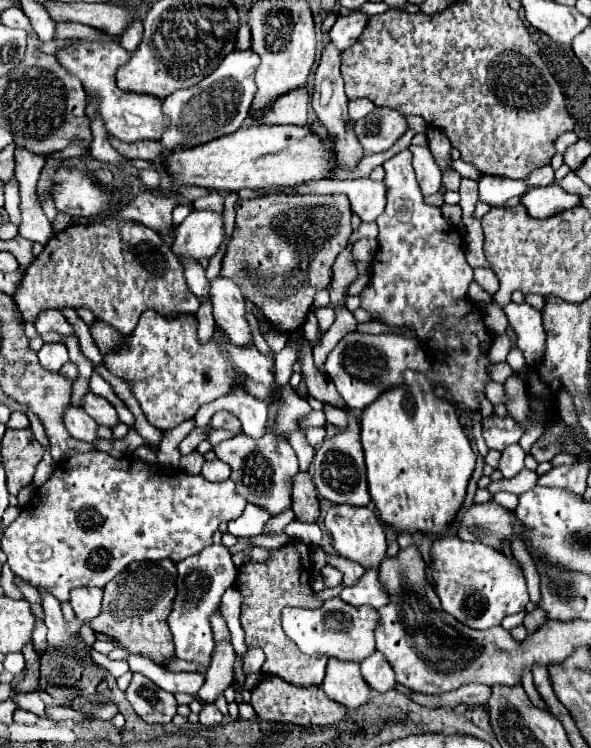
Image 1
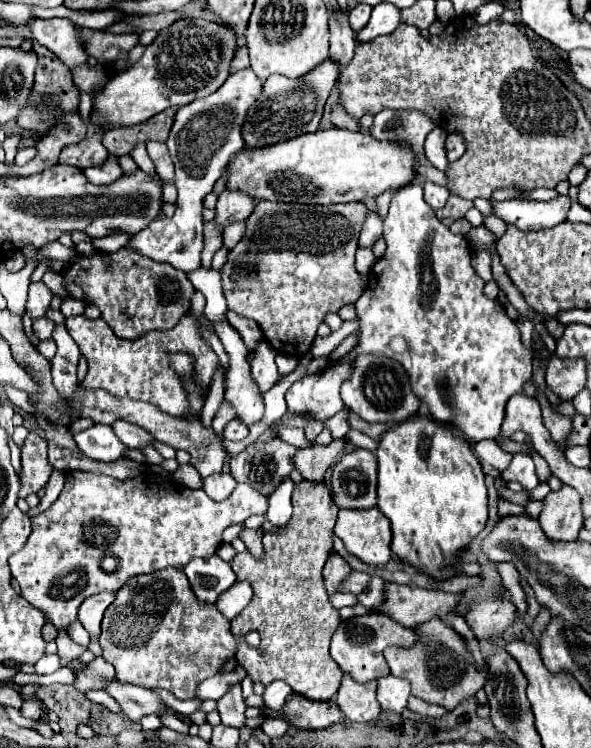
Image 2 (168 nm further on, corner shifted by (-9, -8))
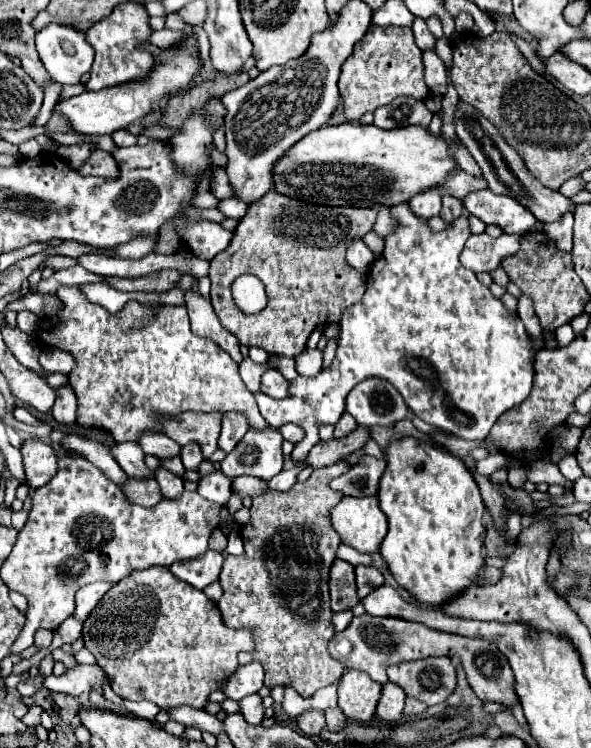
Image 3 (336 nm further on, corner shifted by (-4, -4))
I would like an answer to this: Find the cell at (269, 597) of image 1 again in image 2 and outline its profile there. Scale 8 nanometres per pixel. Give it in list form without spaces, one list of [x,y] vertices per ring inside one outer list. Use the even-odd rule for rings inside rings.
[[[303,480],[299,486],[293,490],[293,516],[287,526],[283,526],[277,534],[265,534],[263,536],[263,546],[265,546],[265,560],[255,560],[247,550],[235,554],[235,558],[229,562],[233,572],[237,574],[237,580],[249,580],[253,586],[253,598],[247,604],[247,608],[231,620],[231,632],[235,634],[239,646],[237,646],[237,664],[241,664],[247,674],[253,678],[253,682],[263,682],[269,684],[273,680],[283,680],[287,682],[293,692],[309,698],[309,700],[331,700],[333,694],[339,688],[341,682],[341,668],[337,662],[331,658],[329,653],[331,634],[335,632],[335,626],[339,626],[339,610],[335,610],[327,598],[327,590],[323,586],[323,564],[331,552],[333,540],[333,526],[337,520],[339,508],[335,506],[331,492],[323,482],[313,484]],[[249,632],[259,632],[261,644],[257,648],[249,646],[245,636]]]

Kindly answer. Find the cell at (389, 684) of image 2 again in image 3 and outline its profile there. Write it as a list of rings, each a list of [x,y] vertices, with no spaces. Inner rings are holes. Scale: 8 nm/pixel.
[[[386,682],[382,688],[382,698],[376,708],[376,716],[386,722],[398,722],[402,718],[404,708],[404,690],[400,686],[394,686],[392,682]]]

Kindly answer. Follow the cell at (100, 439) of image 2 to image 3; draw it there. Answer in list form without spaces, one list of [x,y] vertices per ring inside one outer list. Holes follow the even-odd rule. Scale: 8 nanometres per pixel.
[[[122,442],[122,444],[114,444],[110,448],[110,452],[114,454],[116,462],[120,464],[120,468],[130,476],[130,478],[154,478],[154,472],[144,464],[144,452],[138,444],[130,444],[130,442]]]

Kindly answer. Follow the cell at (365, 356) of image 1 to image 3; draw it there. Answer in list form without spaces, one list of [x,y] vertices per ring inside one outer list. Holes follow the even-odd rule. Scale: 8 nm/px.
[[[368,378],[354,386],[354,390],[346,398],[346,412],[350,412],[358,426],[390,426],[402,418],[406,418],[408,408],[404,406],[404,398],[390,386],[390,382],[382,382],[378,378]]]

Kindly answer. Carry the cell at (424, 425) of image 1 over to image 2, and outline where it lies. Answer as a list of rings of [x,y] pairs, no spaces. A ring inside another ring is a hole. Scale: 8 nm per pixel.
[[[409,416],[407,420],[391,426],[379,440],[377,448],[377,496],[379,510],[389,518],[393,530],[391,550],[407,564],[425,568],[435,578],[449,578],[449,566],[467,548],[467,544],[483,530],[487,522],[487,488],[485,474],[475,458],[469,442],[457,436],[449,426],[429,416]]]

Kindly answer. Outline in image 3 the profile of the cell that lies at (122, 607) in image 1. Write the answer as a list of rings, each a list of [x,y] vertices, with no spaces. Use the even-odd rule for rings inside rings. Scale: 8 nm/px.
[[[160,566],[132,572],[114,584],[106,592],[106,598],[102,598],[102,602],[98,602],[98,606],[92,610],[90,618],[84,620],[82,638],[84,646],[96,656],[100,668],[108,674],[108,680],[118,696],[124,700],[150,700],[162,710],[176,706],[192,706],[202,710],[208,704],[210,692],[220,690],[222,682],[238,670],[240,664],[236,654],[240,650],[252,650],[254,646],[250,630],[234,630],[224,626],[216,602],[208,600],[202,590],[196,590],[188,582],[174,578],[168,568]]]

